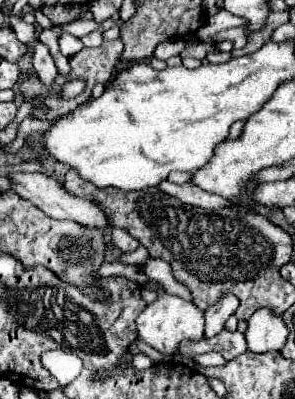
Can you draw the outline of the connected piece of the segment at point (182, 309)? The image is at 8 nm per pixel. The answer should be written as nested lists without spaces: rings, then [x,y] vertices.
[[[161,292],[159,298],[153,304],[147,304],[147,308],[137,316],[137,332],[141,342],[165,356],[175,356],[183,342],[197,342],[203,338],[203,312],[197,310],[193,302]]]

